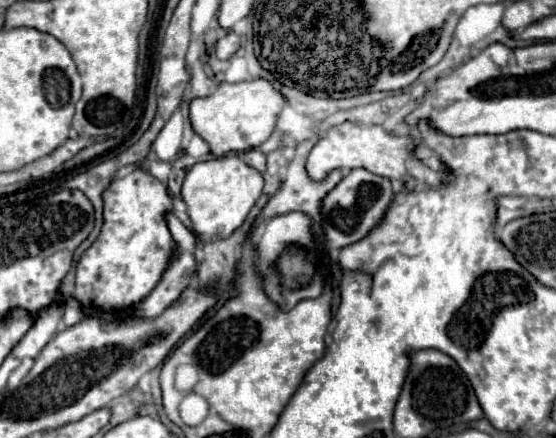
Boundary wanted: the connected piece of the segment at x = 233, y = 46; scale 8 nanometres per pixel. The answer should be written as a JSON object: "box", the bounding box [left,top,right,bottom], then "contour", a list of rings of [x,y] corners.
{"box":[217,31,239,59],"contour":[[[233,31],[217,41],[217,57],[219,59],[229,59],[237,49],[239,49],[239,35]]]}

